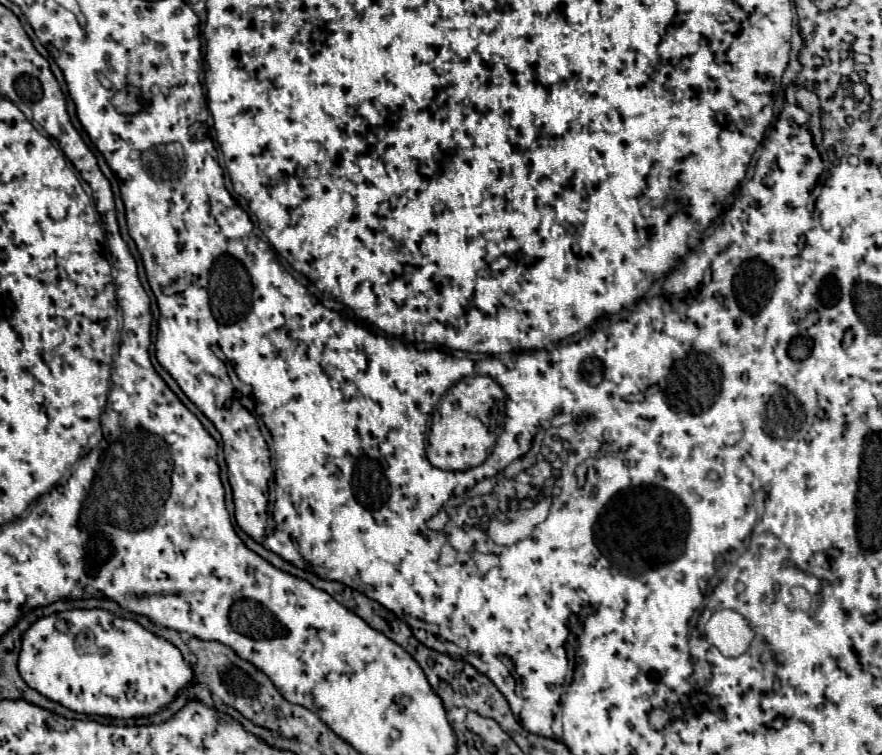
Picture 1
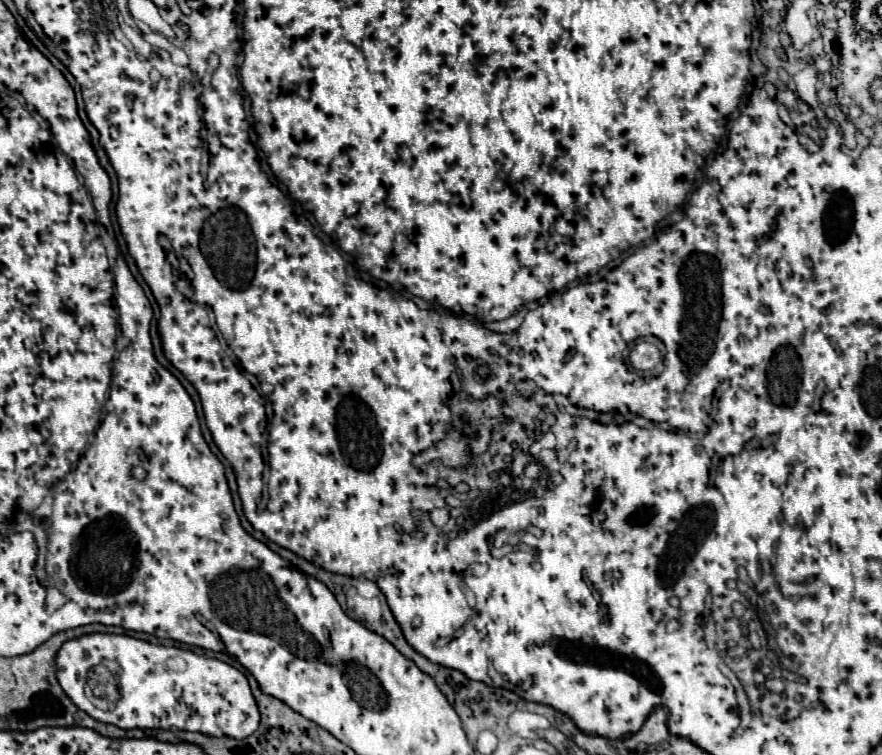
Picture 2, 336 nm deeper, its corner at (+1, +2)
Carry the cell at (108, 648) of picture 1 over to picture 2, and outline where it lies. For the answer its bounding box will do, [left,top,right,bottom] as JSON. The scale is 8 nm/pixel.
[56,635,260,739]

